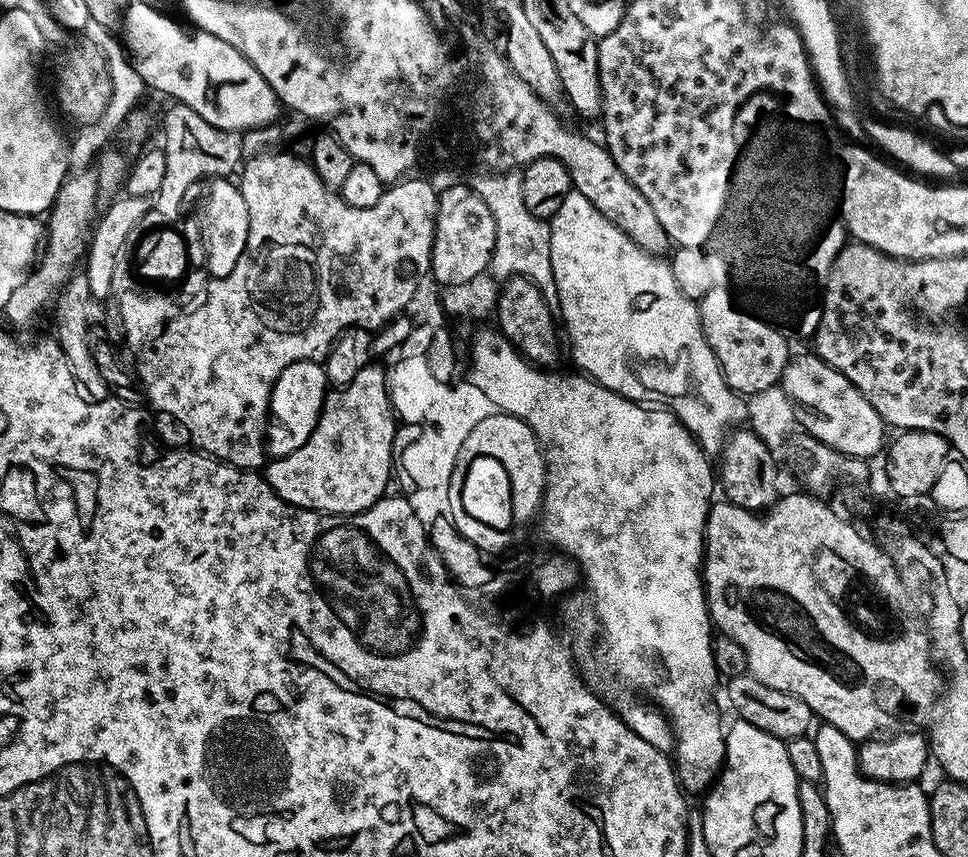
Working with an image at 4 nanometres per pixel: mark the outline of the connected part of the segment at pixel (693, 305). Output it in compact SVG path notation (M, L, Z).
M574 190L568 195L550 223L550 266L554 266L558 290L558 316L563 331L564 328L568 331L575 367L627 400L667 406L692 431L705 452L719 453L735 420L741 419L742 400L726 386L722 370L702 334L697 301L686 298L686 294L678 290L667 263L634 246L634 242L630 242L614 222L602 218L580 192Z

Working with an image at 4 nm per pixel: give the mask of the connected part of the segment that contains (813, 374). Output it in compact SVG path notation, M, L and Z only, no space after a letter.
M793 355L779 385L793 404L797 425L807 435L821 440L844 456L873 458L872 456L881 455L886 444L884 419L878 414L878 410L874 410L874 406L870 406L870 402L866 402L864 395L841 372L831 368L821 356Z

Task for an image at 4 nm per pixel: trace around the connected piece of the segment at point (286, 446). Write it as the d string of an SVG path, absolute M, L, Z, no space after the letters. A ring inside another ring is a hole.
M303 360L282 370L272 388L269 404L271 420L265 427L265 451L269 457L280 459L292 454L310 438L321 416L328 385L326 369L319 361Z

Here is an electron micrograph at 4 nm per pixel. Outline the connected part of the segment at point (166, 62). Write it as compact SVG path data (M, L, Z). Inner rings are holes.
M129 3L124 12L122 25L122 43L127 56L138 74L149 89L169 96L169 101L190 106L198 118L206 118L210 126L221 128L227 132L247 133L247 128L264 128L276 120L276 115L282 112L282 105L276 99L272 87L258 74L246 57L234 50L230 42L222 42L222 38L214 38L214 34L199 30L187 32L176 20L171 20L164 12L159 12L152 4Z

